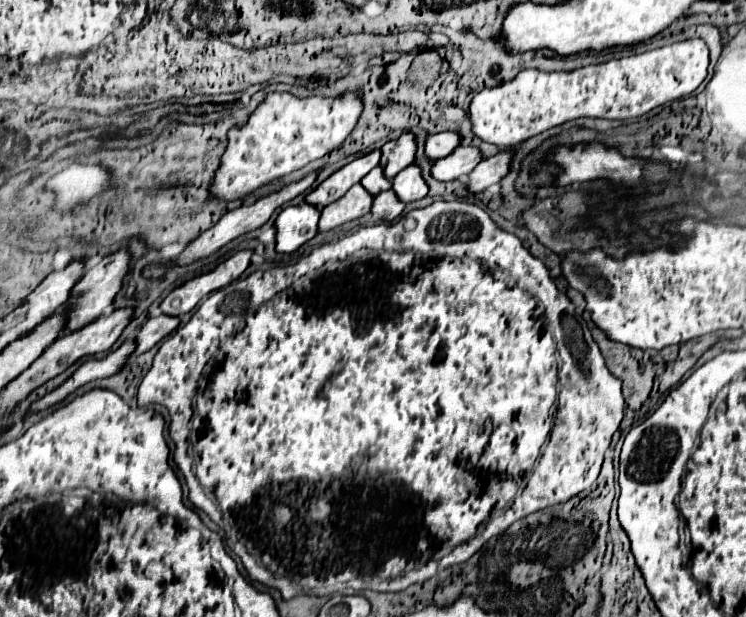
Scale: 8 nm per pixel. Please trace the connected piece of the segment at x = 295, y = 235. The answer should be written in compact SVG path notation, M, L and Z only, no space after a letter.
M304 203L298 207L286 207L276 217L276 251L294 253L300 245L316 235L320 209Z

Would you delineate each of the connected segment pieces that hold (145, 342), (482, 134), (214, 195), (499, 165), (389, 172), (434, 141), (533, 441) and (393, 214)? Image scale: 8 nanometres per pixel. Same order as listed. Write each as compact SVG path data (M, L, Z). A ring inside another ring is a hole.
M152 315L136 335L136 349L134 349L132 357L138 357L138 355L150 351L160 339L164 339L168 333L172 333L178 325L180 325L178 317Z
M686 39L668 47L612 59L600 65L586 65L574 71L544 73L526 69L508 83L482 89L472 99L468 109L472 133L486 143L510 147L578 117L640 117L658 105L690 95L706 79L708 63L706 43L702 39Z
M360 89L346 91L338 97L296 97L286 91L268 93L248 115L244 125L234 125L228 131L228 145L208 185L210 199L224 203L244 199L274 179L302 169L310 161L322 159L344 143L356 127L362 111L364 103Z
M498 153L494 157L482 159L476 165L476 169L468 175L468 181L466 181L468 191L470 193L480 193L480 191L488 189L490 185L496 185L508 173L510 159L512 159L510 153Z
M404 133L396 141L388 141L382 147L382 159L380 167L384 169L384 177L392 179L396 173L406 169L406 165L414 163L414 153L416 153L416 143L412 133Z
M454 131L428 135L428 139L424 143L424 153L428 159L434 161L434 159L440 159L442 155L448 155L458 143L460 143L460 139L458 139L458 135L454 135Z
M436 201L436 203L432 203L432 205L424 207L424 209L408 211L396 223L378 223L378 225L362 227L360 231L356 231L356 233L346 237L346 247L342 247L342 239L340 239L338 243L328 243L328 245L322 245L322 247L314 249L310 255L302 257L300 261L293 265L278 264L268 270L257 270L254 273L250 273L246 279L234 281L234 283L214 291L212 295L208 295L208 299L198 307L198 311L192 315L192 319L184 327L176 329L174 335L170 335L170 337L166 337L162 341L162 345L160 345L156 357L154 357L152 369L144 375L144 379L140 383L140 389L138 389L138 405L148 405L148 403L166 405L168 411L170 411L170 417L172 417L170 435L172 435L172 441L176 443L174 461L180 467L180 471L184 473L184 479L186 479L186 485L188 485L188 491L190 491L188 499L196 507L204 509L208 513L208 517L212 521L216 521L218 527L224 529L226 539L228 539L228 547L242 559L248 575L252 579L258 579L260 583L264 583L268 587L276 587L282 593L284 599L292 599L296 595L336 595L336 593L362 591L362 589L404 591L414 583L424 583L424 581L432 579L434 575L438 575L446 567L452 567L456 563L464 563L488 539L492 539L494 535L500 535L502 531L506 531L514 521L518 521L518 519L522 519L522 517L526 517L526 515L530 515L534 511L540 511L544 507L550 507L550 505L556 505L556 503L564 503L570 497L578 495L580 491L588 489L596 481L596 477L600 473L600 467L602 467L602 461L604 461L604 451L608 449L608 445L612 441L612 435L616 433L616 429L618 429L618 425L620 425L620 421L624 417L622 415L622 411L624 411L622 381L618 377L614 377L608 371L608 367L604 365L604 357L602 357L596 341L592 339L588 323L576 313L574 303L568 299L568 295L558 291L558 287L552 281L546 265L540 259L532 257L530 251L522 245L522 241L516 235L512 235L508 231L502 231L488 217L486 211L482 211L476 205L462 203L462 201L450 201L450 203L448 201ZM196 387L198 387L198 393L196 393L196 405L194 405L194 415L192 415L190 403L192 403ZM190 415L192 415L192 433L190 433L190 457L188 457L188 421L190 421ZM280 507L288 507L292 517L280 517ZM396 555L408 561L406 563L408 571L384 571L386 563Z
M392 189L380 193L374 197L372 203L372 217L374 219L382 219L382 221L394 221L396 217L400 217L404 211L404 203L398 201L396 193Z

